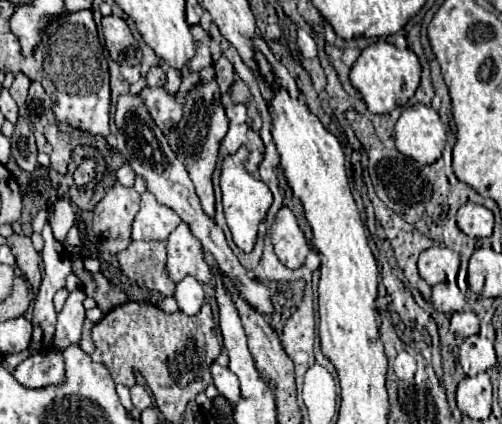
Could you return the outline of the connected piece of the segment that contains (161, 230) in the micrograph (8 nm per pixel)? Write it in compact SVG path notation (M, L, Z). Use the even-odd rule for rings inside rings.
M150 192L142 194L140 212L132 224L132 240L166 240L170 232L180 224L180 216L168 206L156 202Z

